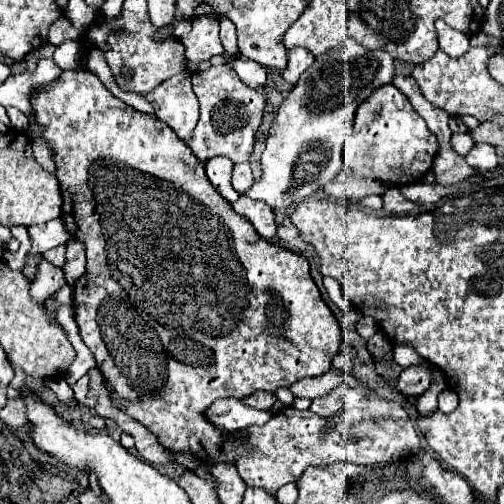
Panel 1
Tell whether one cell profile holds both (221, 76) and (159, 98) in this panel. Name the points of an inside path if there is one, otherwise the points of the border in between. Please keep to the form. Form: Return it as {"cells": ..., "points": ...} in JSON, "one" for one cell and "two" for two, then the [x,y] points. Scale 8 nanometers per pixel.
{"cells":"two","points":[[185,141],[191,138],[191,134],[200,118],[200,102],[197,100],[192,89],[192,75]]}

